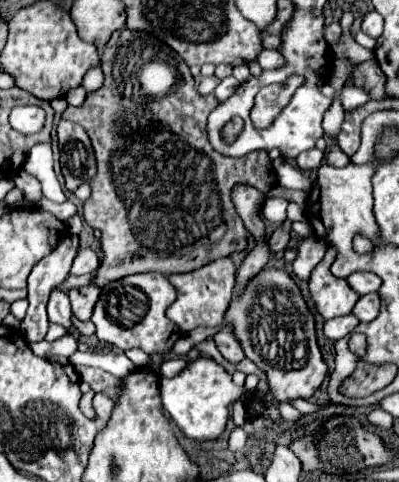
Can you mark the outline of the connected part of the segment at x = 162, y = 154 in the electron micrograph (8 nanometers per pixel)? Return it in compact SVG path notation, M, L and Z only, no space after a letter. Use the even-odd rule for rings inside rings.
M116 30L108 44L102 48L102 72L104 86L88 94L84 106L68 106L62 114L64 120L80 124L94 146L98 174L90 180L92 196L84 202L84 220L102 230L100 246L104 258L93 273L93 283L104 287L110 280L120 280L122 276L138 272L160 272L164 276L192 272L214 260L228 258L234 252L244 252L248 242L248 230L232 204L232 190L240 184L254 186L262 194L268 194L276 186L276 174L272 170L272 160L266 152L252 152L242 158L228 158L218 154L206 132L208 114L220 104L214 94L202 96L196 90L196 82L184 60L156 36L140 30ZM162 60L178 66L178 82L170 96L162 100L138 100L138 70L150 62Z

